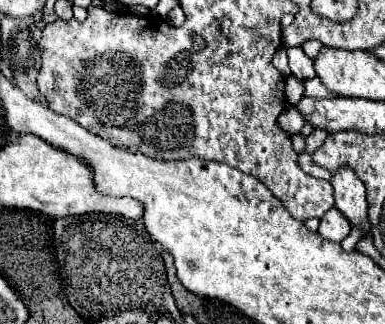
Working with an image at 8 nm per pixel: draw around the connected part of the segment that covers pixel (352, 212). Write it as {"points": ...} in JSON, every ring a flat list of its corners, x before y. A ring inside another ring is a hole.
{"points":[[337,170,331,184,335,190,335,208,349,218,351,226,363,226,363,232,369,234,365,186,357,174,353,174,353,170]]}

